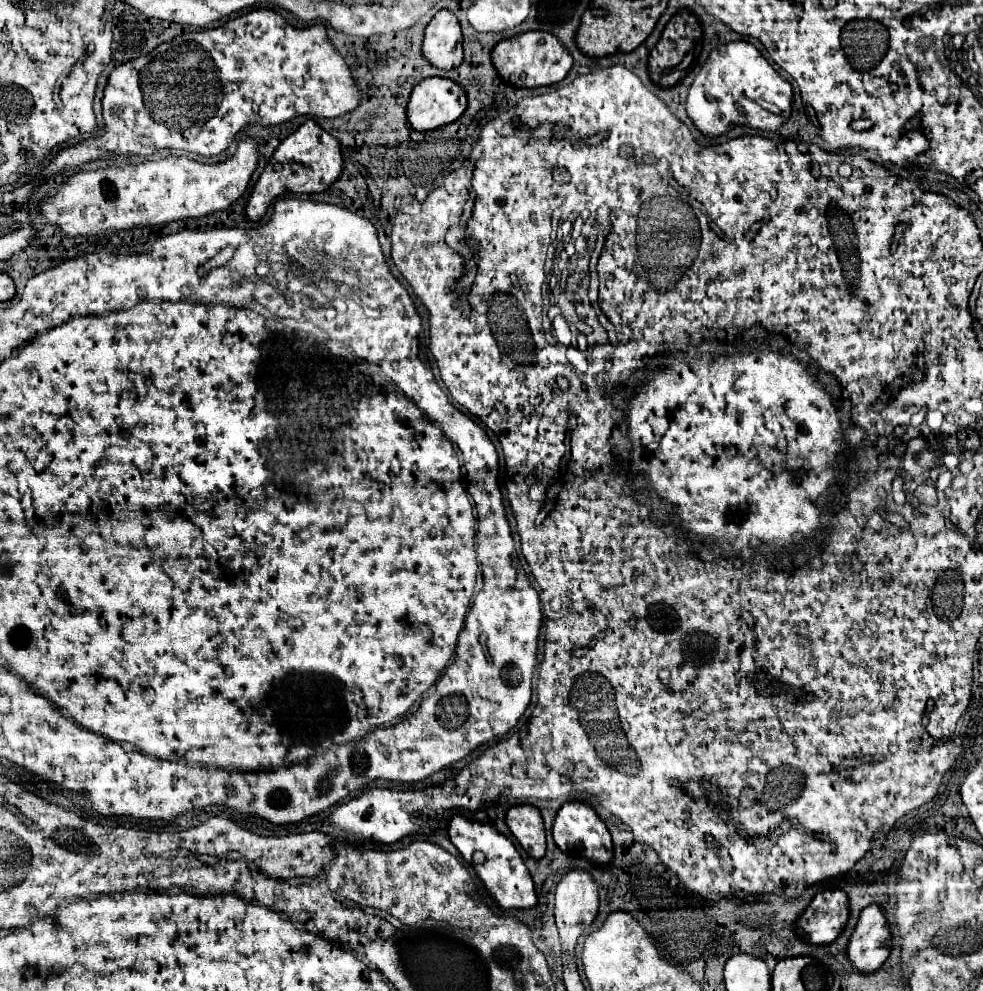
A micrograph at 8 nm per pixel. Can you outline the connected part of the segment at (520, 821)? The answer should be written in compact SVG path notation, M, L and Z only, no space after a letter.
M528 804L512 806L506 812L506 824L510 832L516 836L520 846L534 858L540 860L546 854L546 834L544 822L536 808Z

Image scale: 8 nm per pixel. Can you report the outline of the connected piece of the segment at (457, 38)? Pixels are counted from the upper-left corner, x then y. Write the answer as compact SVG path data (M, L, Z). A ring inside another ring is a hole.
M440 10L426 28L422 54L430 64L452 70L462 62L462 26L452 10Z

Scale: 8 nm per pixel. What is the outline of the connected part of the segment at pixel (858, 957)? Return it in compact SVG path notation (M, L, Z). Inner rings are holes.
M878 904L862 910L858 924L850 936L846 956L860 972L878 970L890 954L890 930L886 916Z

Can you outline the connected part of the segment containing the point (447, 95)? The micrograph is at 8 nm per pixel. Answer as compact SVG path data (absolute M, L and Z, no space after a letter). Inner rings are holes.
M424 78L408 102L408 122L416 130L436 130L458 120L466 110L466 92L450 78Z

